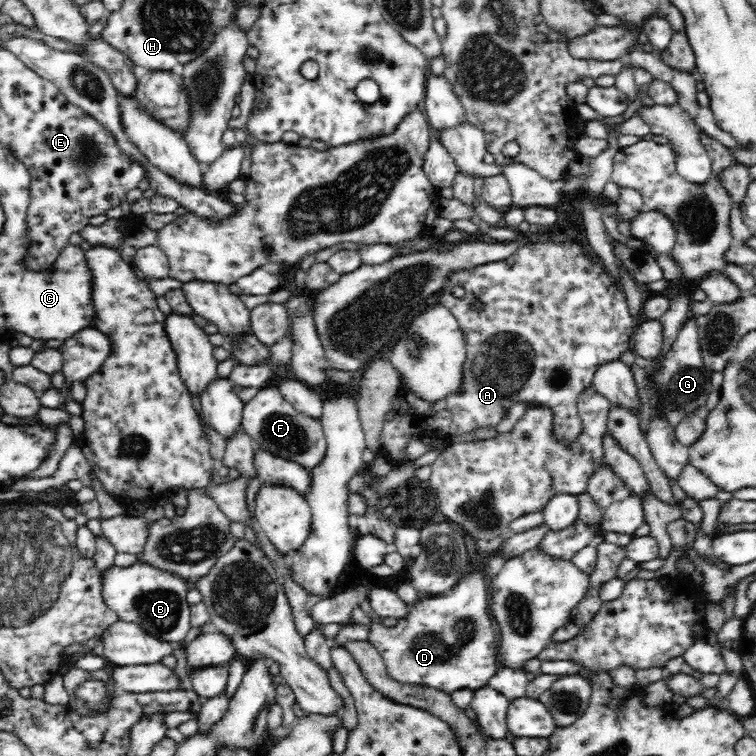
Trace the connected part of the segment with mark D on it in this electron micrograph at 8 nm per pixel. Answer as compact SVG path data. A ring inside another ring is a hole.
M475 564L475 568L471 568L470 572L468 572L468 574L464 576L464 578L458 580L458 584L456 584L456 586L454 586L454 588L452 588L450 592L444 592L444 594L438 594L438 596L434 597L421 597L420 600L418 600L416 603L412 603L408 610L408 614L406 614L404 618L400 618L397 624L392 627L384 626L380 617L374 612L374 609L372 609L370 605L369 592L376 586L373 585L372 574L368 573L367 579L365 579L365 582L363 584L361 584L366 586L366 590L368 591L368 593L366 595L366 598L360 604L360 607L361 610L370 617L370 620L372 622L367 640L370 641L374 645L374 648L376 648L376 650L381 654L381 657L384 661L384 666L386 666L386 673L388 673L388 677L390 677L390 679L400 684L416 684L421 685L423 688L436 688L438 690L441 690L442 692L447 692L448 694L451 694L452 692L454 692L454 690L464 690L464 688L466 688L466 690L472 691L478 690L478 688L486 686L489 683L490 678L497 674L498 670L500 669L500 667L496 663L499 655L499 646L498 640L496 640L496 638L498 638L498 634L496 634L496 630L494 630L492 627L494 623L492 623L491 612L489 612L491 590L489 590L488 580L486 580L484 572L482 571L482 569L476 569L477 566L478 565Z

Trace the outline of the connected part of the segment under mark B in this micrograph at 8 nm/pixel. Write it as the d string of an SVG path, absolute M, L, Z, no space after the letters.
M137 561L132 566L110 566L101 577L106 605L120 620L138 623L160 640L183 641L191 628L190 605L186 602L188 586L184 578Z

